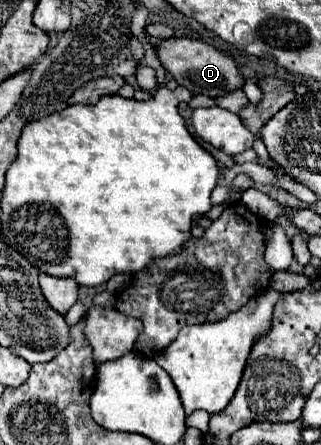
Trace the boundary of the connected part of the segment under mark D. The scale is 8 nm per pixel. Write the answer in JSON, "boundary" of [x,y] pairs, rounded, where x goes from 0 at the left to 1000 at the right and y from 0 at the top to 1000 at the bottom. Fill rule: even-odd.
{"boundary":[[[526,85],[502,103],[489,103],[489,126],[495,126],[502,144],[539,166],[551,189],[583,198],[595,211],[639,211],[657,220],[682,220],[713,207],[751,202],[763,189],[763,175],[745,162],[745,153],[732,148],[726,130],[626,90]]]}

